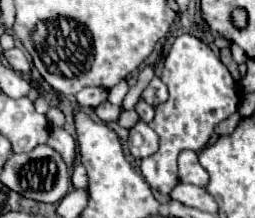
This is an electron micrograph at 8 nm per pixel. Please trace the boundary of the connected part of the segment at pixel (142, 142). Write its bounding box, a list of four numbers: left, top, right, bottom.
[128,121,158,159]

